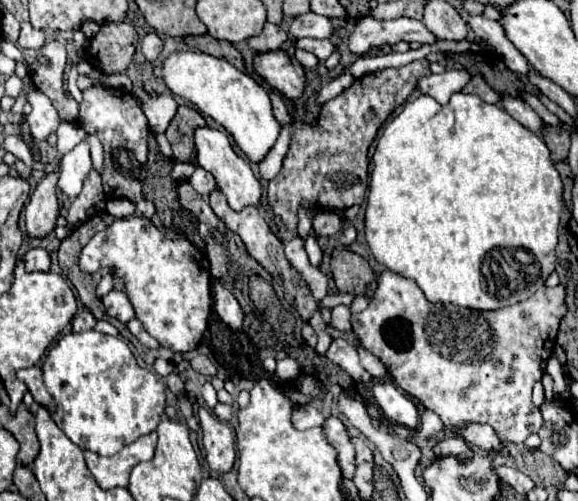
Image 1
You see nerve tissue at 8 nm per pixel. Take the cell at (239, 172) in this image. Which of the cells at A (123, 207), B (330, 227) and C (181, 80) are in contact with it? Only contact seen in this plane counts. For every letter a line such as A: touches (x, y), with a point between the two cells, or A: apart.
A: apart
B: apart
C: touches (228, 134)

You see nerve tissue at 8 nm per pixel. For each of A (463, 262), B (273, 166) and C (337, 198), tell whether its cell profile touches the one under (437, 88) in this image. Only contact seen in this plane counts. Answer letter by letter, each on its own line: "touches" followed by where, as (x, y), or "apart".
A: touches (437, 100)
B: apart
C: touches (421, 79)

